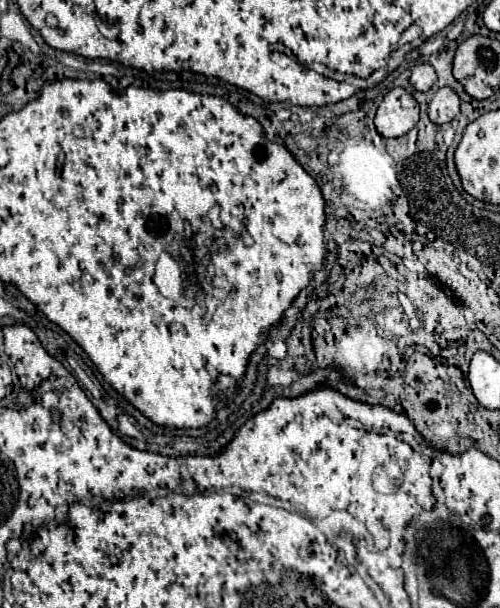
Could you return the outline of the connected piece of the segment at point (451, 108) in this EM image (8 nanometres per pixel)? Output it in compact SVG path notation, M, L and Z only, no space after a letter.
M441 87L429 103L429 119L435 125L449 123L453 117L459 115L459 105L461 105L459 95L451 87Z

